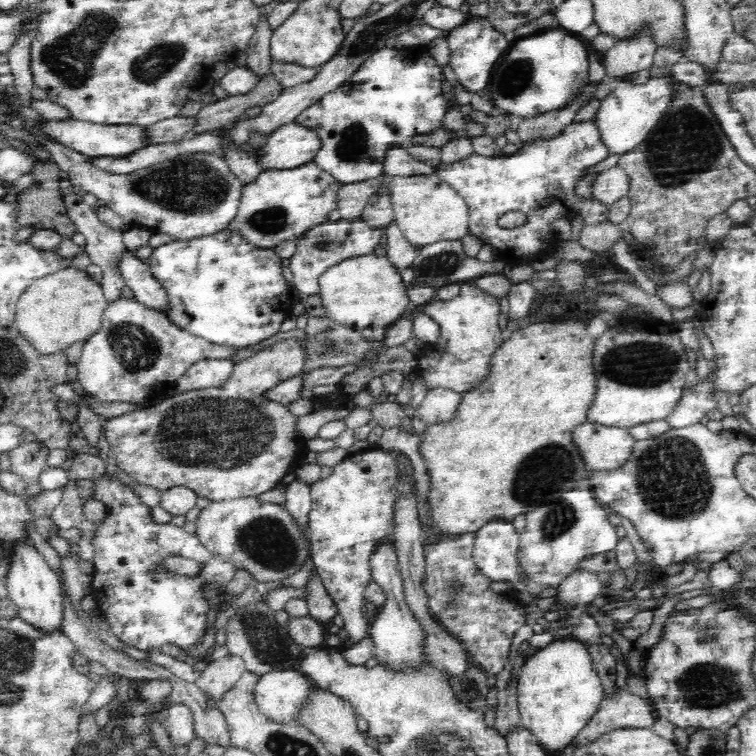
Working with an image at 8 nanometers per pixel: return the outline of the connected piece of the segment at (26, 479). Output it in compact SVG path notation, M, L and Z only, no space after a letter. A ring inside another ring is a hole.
M21 427L21 437L7 450L10 470L22 481L23 496L38 500L46 488L40 483L40 474L52 452L40 435Z

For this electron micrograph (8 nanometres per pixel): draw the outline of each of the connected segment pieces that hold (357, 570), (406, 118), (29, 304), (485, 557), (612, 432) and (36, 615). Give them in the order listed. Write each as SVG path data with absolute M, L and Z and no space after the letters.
M378 447L364 450L362 452L356 452L346 457L340 464L332 467L332 473L319 481L309 485L309 493L312 497L312 510L310 510L310 535L312 535L312 561L314 566L317 568L317 571L320 574L321 579L326 585L327 592L331 595L331 598L337 603L339 616L343 619L344 627L343 629L348 631L348 637L350 642L358 641L362 638L366 638L369 635L368 632L368 621L364 618L362 614L363 601L366 599L366 590L368 589L369 583L372 581L371 568L369 556L372 552L373 546L376 544L376 541L383 537L384 535L390 535L393 531L393 522L392 522L392 513L393 513L393 498L397 493L398 489L402 487L407 487L407 484L402 484L399 486L397 480L395 480L397 475L397 464L395 460L387 453L386 450L380 449Z
M386 45L372 51L364 62L336 90L324 94L318 102L302 110L294 124L315 132L320 148L314 152L313 162L344 183L362 182L383 173L388 154L404 147L418 136L426 136L444 125L448 106L442 94L442 67L430 56L428 45L398 49Z
M60 267L33 280L17 298L12 327L28 339L38 351L52 354L67 349L74 342L88 340L101 327L107 308L102 286L85 270Z
M490 522L475 534L473 546L473 559L480 573L490 583L502 582L512 588L512 592L520 593L529 582L529 575L523 570L519 556L520 539L511 522Z
M584 422L572 429L571 441L588 470L614 470L628 460L635 440L625 429Z
M29 544L18 546L14 554L13 566L8 574L6 586L8 598L19 610L17 617L44 637L60 635L64 631L64 617L67 612L61 580L44 561L44 557Z

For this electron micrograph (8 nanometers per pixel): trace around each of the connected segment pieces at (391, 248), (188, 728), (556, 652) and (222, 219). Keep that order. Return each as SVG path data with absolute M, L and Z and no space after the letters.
M393 224L385 230L386 260L400 273L404 274L413 264L418 248L410 244L405 238L400 228Z
M173 700L166 711L164 725L176 750L184 746L184 743L188 744L194 738L195 731L194 711L191 704Z
M559 634L555 641L548 646L537 650L533 655L525 658L525 663L520 668L521 674L518 680L518 710L521 724L529 730L537 740L541 748L550 753L562 751L570 745L580 731L588 724L588 721L598 712L603 696L608 688L596 674L592 663L589 661L585 643L569 636Z
M38 137L39 143L51 154L53 162L58 166L59 176L62 179L71 180L82 194L94 194L96 198L104 200L108 208L116 211L126 222L148 230L162 234L176 236L178 239L200 238L216 234L225 230L237 213L237 204L241 195L243 182L229 169L226 160L218 153L198 150L198 152L186 152L178 154L175 159L168 158L148 166L133 170L128 174L114 174L97 166L92 158L71 149L58 145L47 138Z

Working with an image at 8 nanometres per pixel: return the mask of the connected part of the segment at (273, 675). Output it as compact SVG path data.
M283 668L264 671L253 684L252 694L258 711L280 723L292 723L293 714L300 708L300 702L306 698L310 681L297 669Z

